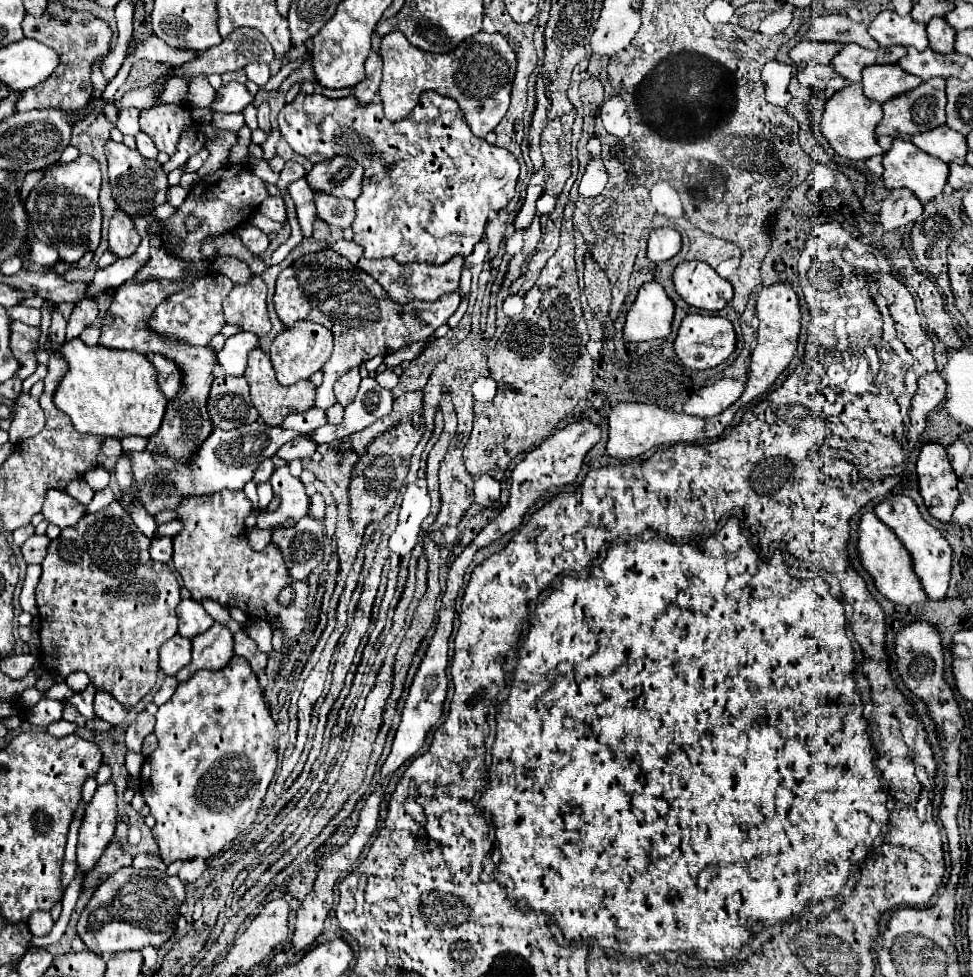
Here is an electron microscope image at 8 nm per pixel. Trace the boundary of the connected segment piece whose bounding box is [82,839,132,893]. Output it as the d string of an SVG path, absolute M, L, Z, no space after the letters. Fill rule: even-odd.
M112 839L110 845L104 849L102 857L96 861L94 869L90 869L90 873L86 873L84 883L82 883L82 893L84 893L86 889L90 889L90 887L100 885L102 879L114 875L120 867L126 867L126 865L130 865L130 863L132 863L132 855L124 853L122 845Z

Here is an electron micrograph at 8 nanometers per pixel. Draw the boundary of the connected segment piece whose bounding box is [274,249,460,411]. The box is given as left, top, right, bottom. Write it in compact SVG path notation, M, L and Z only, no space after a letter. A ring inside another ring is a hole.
M332 249L308 253L294 261L278 275L274 293L274 307L284 327L294 327L294 323L302 321L302 313L306 313L304 317L308 321L322 323L334 335L334 353L324 365L324 383L318 387L314 403L314 407L324 411L338 403L334 397L334 383L342 377L342 373L376 355L388 355L414 341L428 339L436 327L448 321L458 305L458 293L446 293L434 303L396 303L372 277L356 269L350 261L346 261L346 257L334 253Z

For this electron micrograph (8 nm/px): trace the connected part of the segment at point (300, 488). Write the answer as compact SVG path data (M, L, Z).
M288 465L276 469L270 477L270 485L274 489L276 495L280 495L280 507L272 513L260 513L258 515L258 521L256 525L266 529L266 527L272 527L272 525L280 525L284 519L288 517L294 517L294 519L300 519L308 513L308 507L310 507L310 499L306 495L306 487L304 483L290 475L290 469Z

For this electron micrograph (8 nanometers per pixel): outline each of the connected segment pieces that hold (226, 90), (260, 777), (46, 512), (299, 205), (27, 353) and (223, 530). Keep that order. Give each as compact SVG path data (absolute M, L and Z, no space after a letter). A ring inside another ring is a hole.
M230 81L216 91L216 99L210 109L222 111L222 113L240 113L248 103L252 103L252 99L254 97L246 89L246 85Z
M234 655L226 669L220 669L218 673L200 669L190 681L178 683L170 701L158 707L154 733L158 737L158 747L142 765L140 791L150 813L156 817L152 835L160 845L160 857L166 865L178 859L210 859L254 823L276 771L278 729L266 709L258 677L250 663L244 657Z
M50 489L44 499L42 515L48 523L54 523L60 529L64 529L64 527L76 525L86 515L86 505L70 497L66 491Z
M298 179L298 181L292 181L288 183L288 193L296 205L296 215L298 215L298 223L300 223L300 229L302 229L302 235L304 239L310 239L312 237L312 223L316 219L316 207L314 207L314 193L312 189L308 187L306 179Z
M12 321L10 325L10 349L16 361L20 363L20 369L14 377L18 377L20 381L32 375L34 369L38 367L34 359L34 353L38 349L38 335L40 335L38 327L28 327L20 321Z
M228 489L212 493L210 497L190 497L190 501L182 501L182 505L174 509L184 525L184 529L174 535L174 567L192 599L212 599L222 607L238 607L250 619L266 621L272 631L280 629L284 641L292 641L306 625L310 587L308 581L294 581L290 577L284 557L276 545L270 543L260 553L250 549L244 519L252 513L252 509L254 505L244 491ZM284 587L292 587L296 595L288 609L278 605L278 593Z

